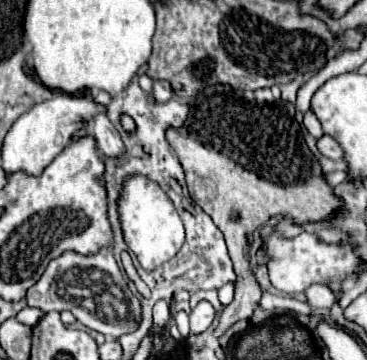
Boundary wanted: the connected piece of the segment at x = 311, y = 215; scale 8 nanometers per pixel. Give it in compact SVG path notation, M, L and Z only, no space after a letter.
M206 87L200 91L194 101L190 103L190 117L186 127L182 129L168 129L166 139L176 151L188 181L190 197L212 217L212 221L220 227L226 237L228 253L234 265L236 281L234 281L234 299L222 311L218 327L214 329L216 335L222 335L230 325L240 319L248 319L254 313L254 307L260 301L262 291L256 282L256 277L248 261L250 249L250 235L260 231L274 215L282 215L296 225L304 223L332 223L334 219L344 215L344 201L334 193L328 185L318 159L308 149L300 125L296 123L294 105L286 101L276 103L258 103L250 99L250 91L232 91L228 87Z

